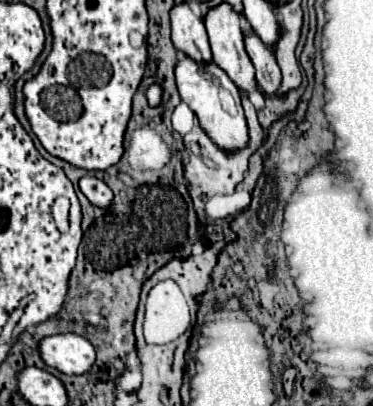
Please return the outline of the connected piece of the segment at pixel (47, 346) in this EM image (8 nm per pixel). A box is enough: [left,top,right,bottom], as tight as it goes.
[38,334,94,374]

